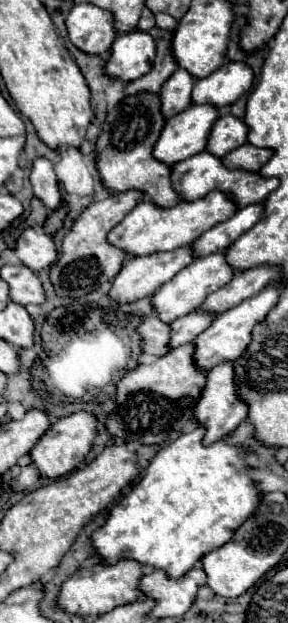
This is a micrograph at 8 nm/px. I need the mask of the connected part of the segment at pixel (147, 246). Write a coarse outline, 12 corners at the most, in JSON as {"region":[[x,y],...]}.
{"region":[[219,191],[159,209],[137,203],[107,243],[129,257],[191,245],[235,203]]}

